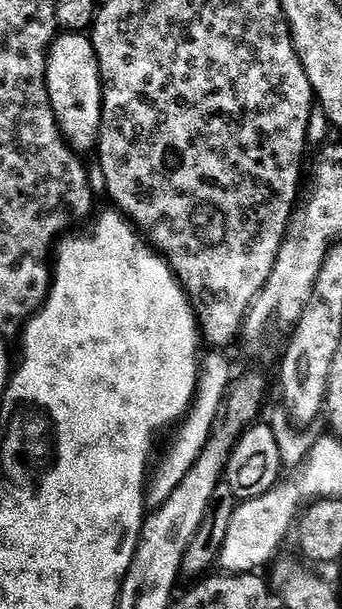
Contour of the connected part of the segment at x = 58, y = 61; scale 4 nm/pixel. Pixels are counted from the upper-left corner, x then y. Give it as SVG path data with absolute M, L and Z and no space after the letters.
M62 35L50 44L46 63L46 88L50 94L50 110L58 120L65 142L75 152L90 151L99 146L100 132L104 127L104 103L99 99L86 99L86 86L90 79L97 80L100 72L93 42L82 35Z

